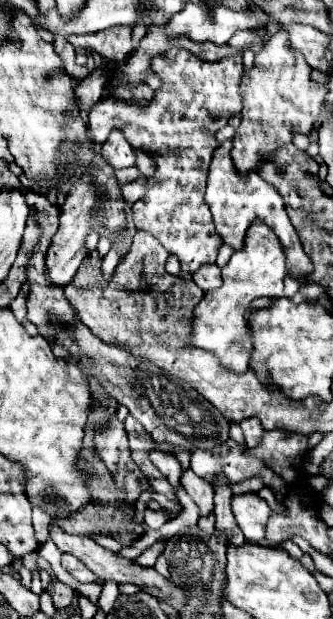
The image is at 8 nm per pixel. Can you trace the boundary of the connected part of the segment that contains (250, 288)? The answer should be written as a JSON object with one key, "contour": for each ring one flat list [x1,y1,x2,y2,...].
{"contour":[[258,219,250,225,248,235,244,239,244,247,230,257,226,267,222,267,222,287,212,293,204,293,202,301,196,305,190,345,216,353,222,365,230,367,236,373,246,371,252,355,250,327,248,327,250,303,258,297,282,295,284,277,286,277,284,247,278,241,276,233]]}

